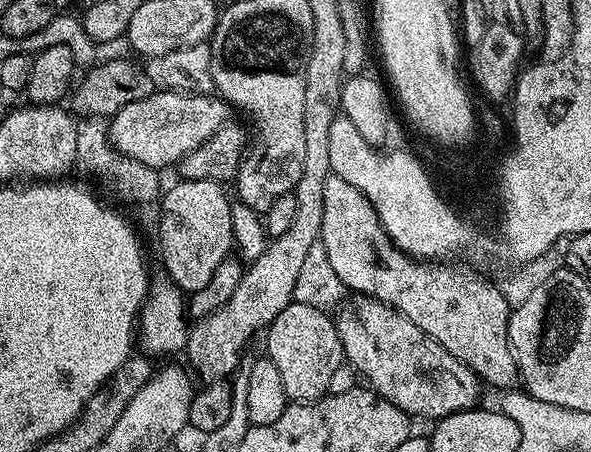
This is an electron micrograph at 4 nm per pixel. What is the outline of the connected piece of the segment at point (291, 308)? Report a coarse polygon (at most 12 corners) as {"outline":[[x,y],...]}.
{"outline":[[292,301],[265,328],[287,400],[312,403],[343,366],[338,325]]}

